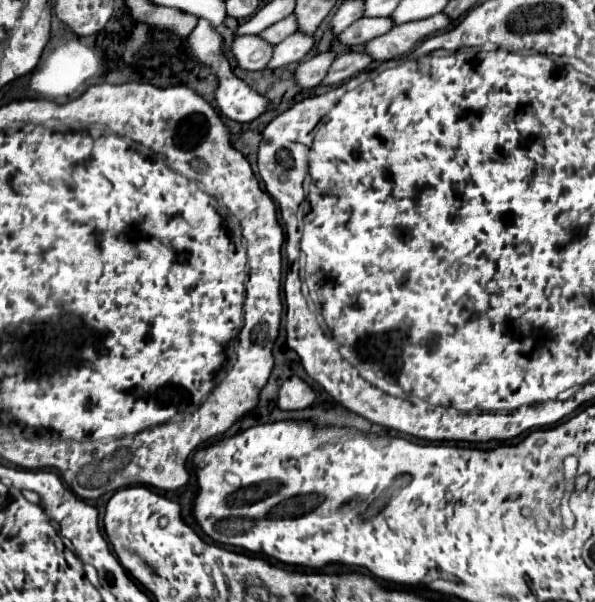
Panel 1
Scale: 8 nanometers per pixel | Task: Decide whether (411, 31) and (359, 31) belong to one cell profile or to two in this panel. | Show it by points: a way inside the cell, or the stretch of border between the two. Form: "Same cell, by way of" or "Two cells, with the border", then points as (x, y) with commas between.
Two cells, with the border (365, 44), (382, 34), (386, 34), (386, 32), (389, 32), (397, 25)

